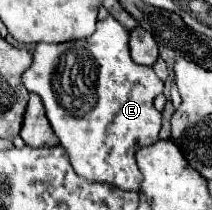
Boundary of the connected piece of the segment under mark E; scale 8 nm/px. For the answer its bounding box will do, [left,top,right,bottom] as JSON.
[23,17,163,191]

